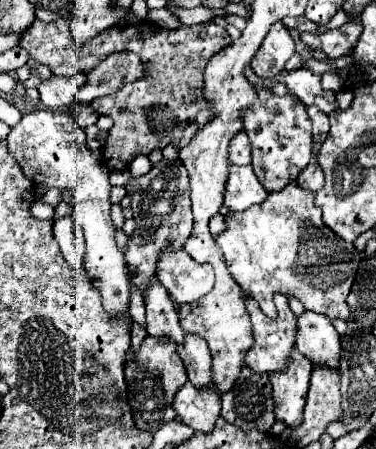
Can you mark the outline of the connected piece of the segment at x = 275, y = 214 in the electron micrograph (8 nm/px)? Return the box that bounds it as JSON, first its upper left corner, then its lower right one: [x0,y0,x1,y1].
[216,183,360,319]

